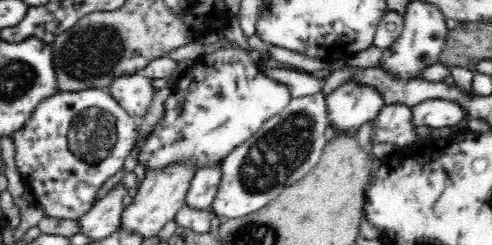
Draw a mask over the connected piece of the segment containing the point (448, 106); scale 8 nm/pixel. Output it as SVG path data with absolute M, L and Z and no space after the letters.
M427 99L411 107L413 124L430 127L454 127L459 124L467 111L456 102L445 99Z

